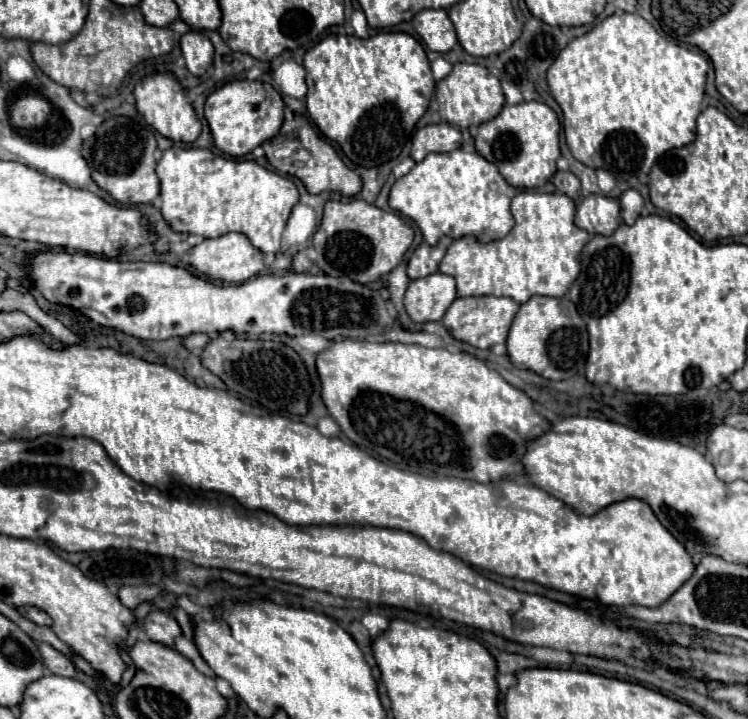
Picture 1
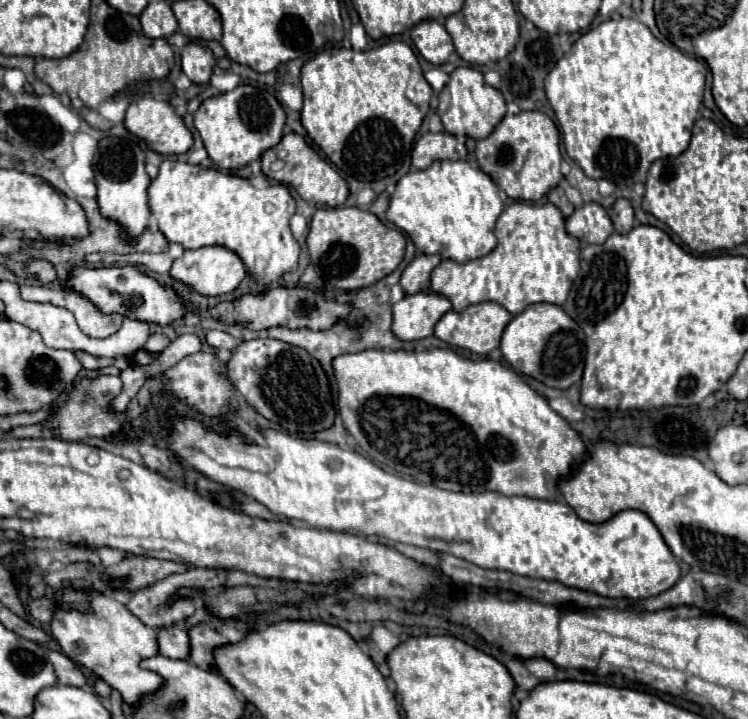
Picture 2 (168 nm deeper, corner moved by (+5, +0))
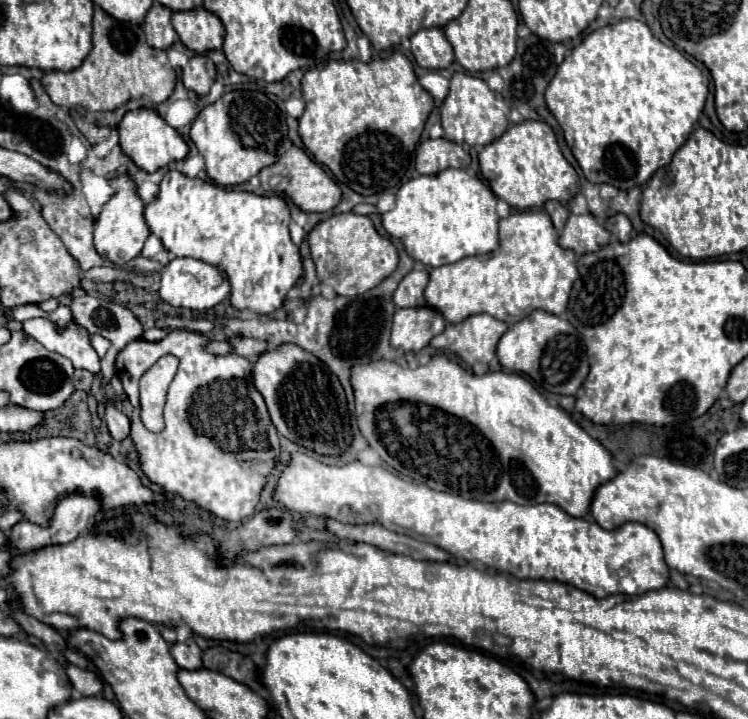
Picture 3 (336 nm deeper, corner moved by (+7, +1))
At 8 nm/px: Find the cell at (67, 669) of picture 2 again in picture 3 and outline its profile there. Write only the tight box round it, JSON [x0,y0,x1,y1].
[66,665,104,697]

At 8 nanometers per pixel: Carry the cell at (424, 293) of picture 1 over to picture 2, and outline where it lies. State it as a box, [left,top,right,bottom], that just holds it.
[392,290,452,340]

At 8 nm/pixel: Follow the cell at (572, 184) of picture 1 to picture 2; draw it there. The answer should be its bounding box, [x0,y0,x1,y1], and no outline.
[548,186,574,216]

